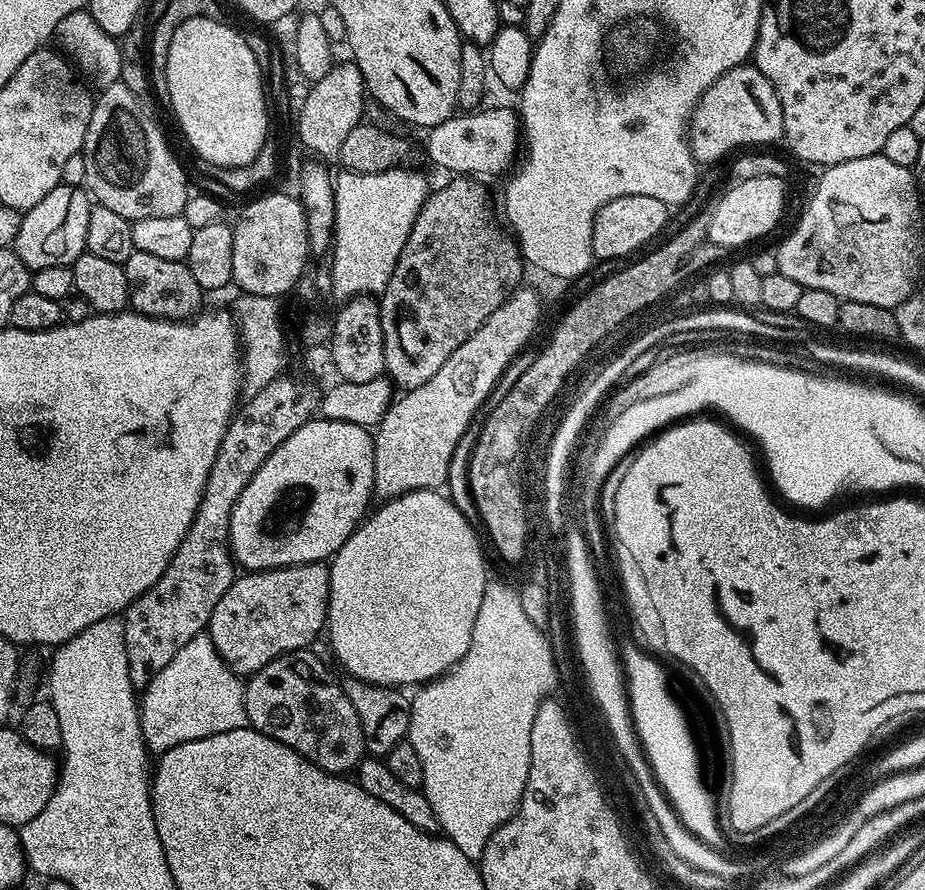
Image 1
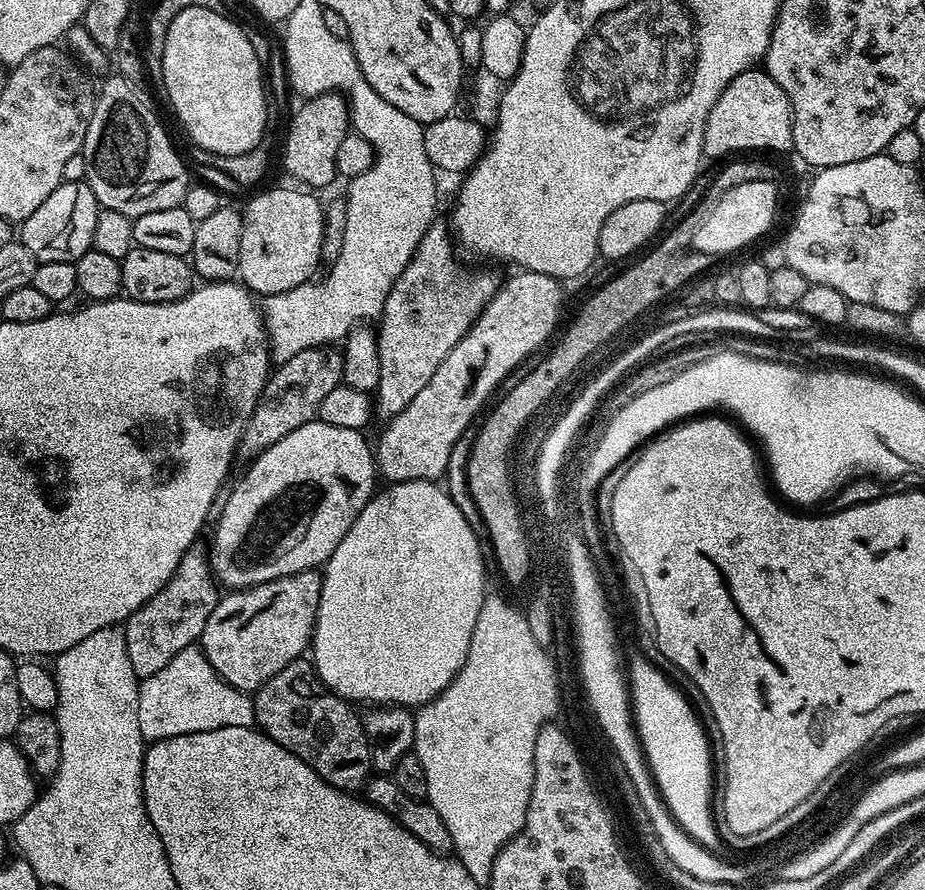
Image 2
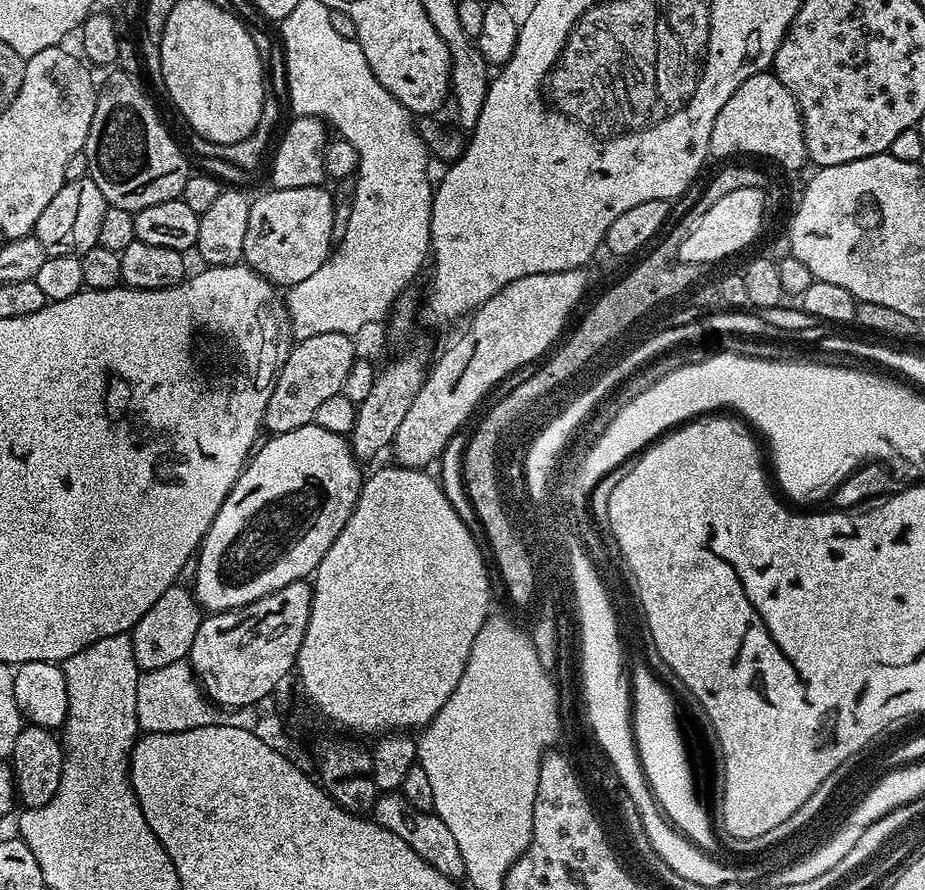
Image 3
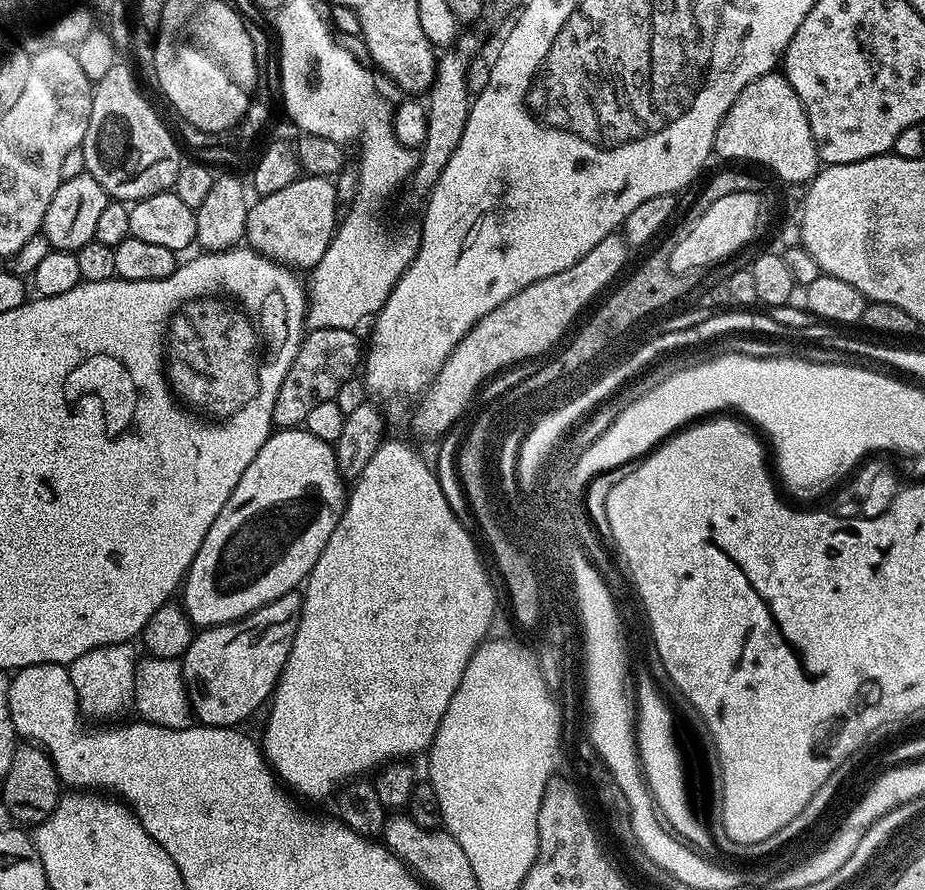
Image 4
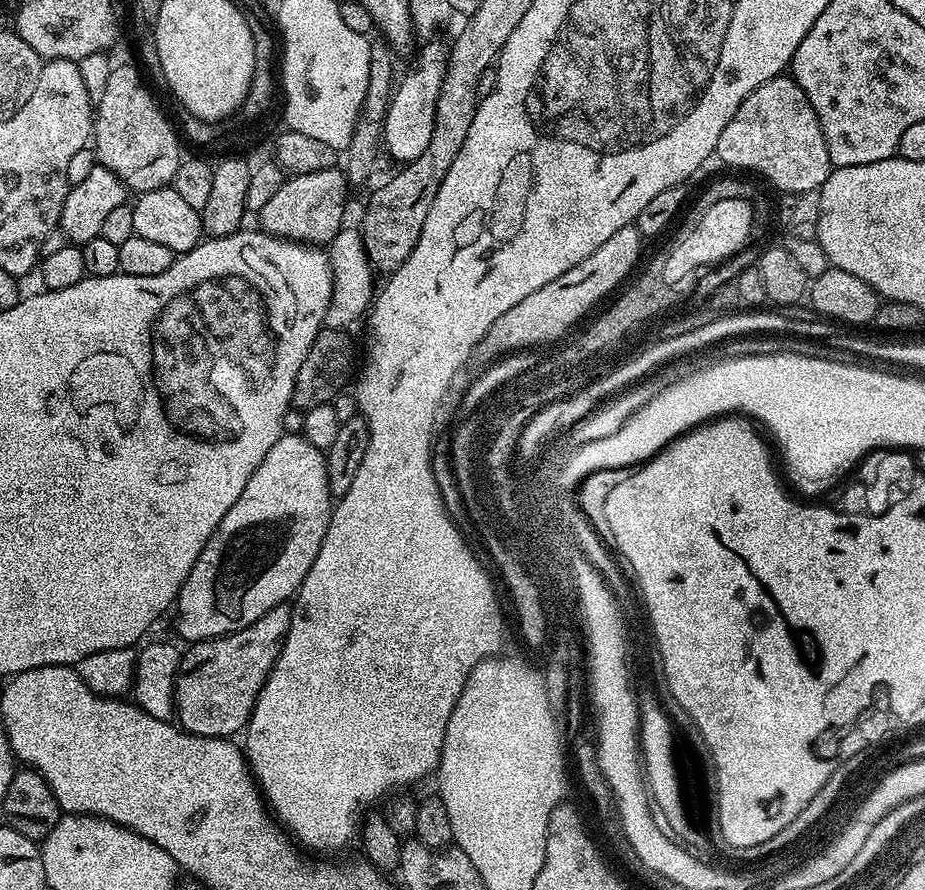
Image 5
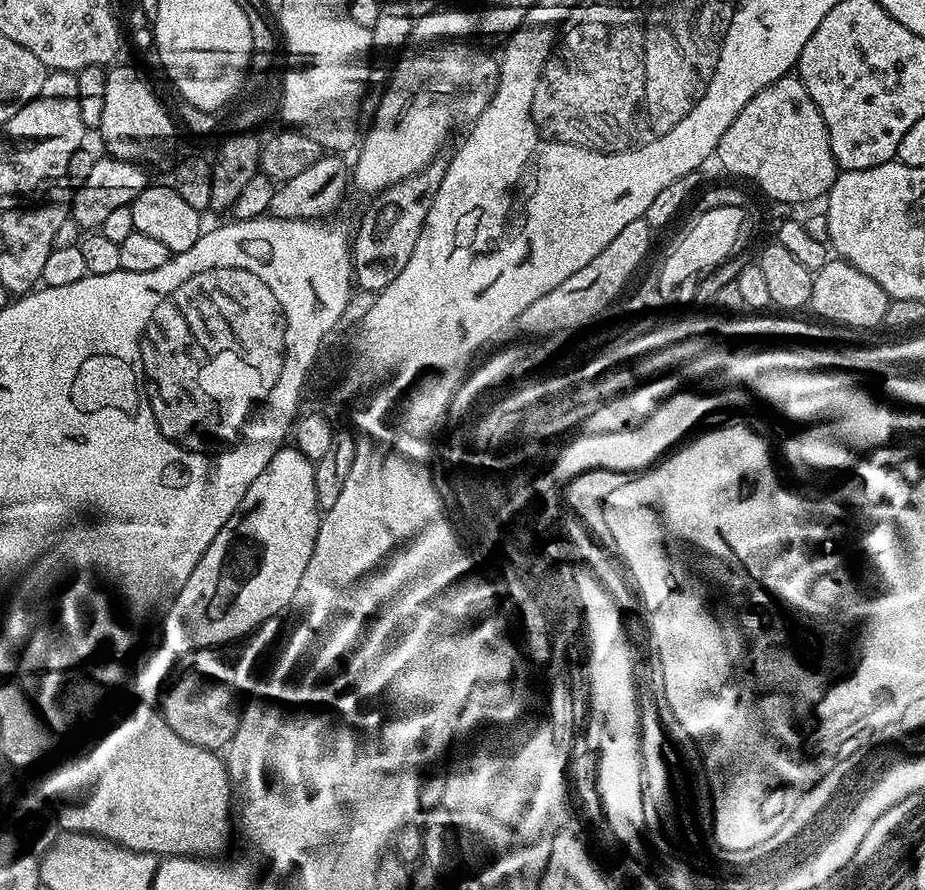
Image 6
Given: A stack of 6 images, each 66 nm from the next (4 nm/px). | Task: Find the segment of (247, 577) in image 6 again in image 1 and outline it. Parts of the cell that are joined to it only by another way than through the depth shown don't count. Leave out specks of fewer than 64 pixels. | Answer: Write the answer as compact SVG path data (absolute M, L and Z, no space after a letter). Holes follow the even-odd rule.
M323 418L310 419L294 430L294 434L262 462L250 482L246 482L246 490L242 490L230 514L228 547L235 563L248 572L263 572L266 568L331 561L364 519L370 508L368 503L374 500L373 439L373 433L367 428Z

